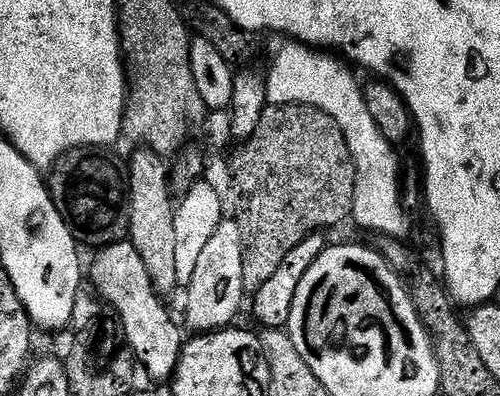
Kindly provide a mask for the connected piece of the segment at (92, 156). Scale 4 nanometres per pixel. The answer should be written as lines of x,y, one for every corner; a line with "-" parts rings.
78,146
75,150
65,151
49,170
49,189
55,207
71,229
75,241
84,247
100,248
124,241
131,228
129,170
124,159
114,153
111,155
111,152
98,146

